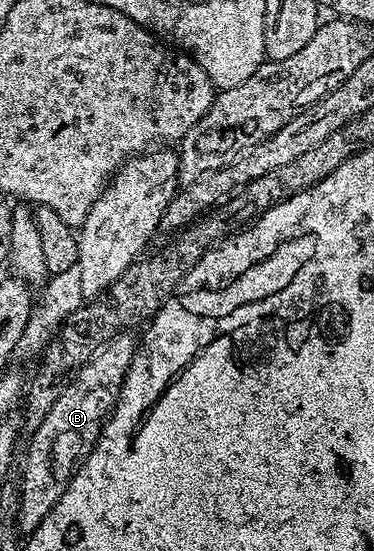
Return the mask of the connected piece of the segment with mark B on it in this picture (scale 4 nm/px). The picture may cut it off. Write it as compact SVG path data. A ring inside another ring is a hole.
M123 333L109 339L94 356L83 365L68 389L56 397L56 405L48 412L48 417L40 421L40 429L32 433L34 439L26 451L26 460L22 463L22 479L20 478L20 502L18 504L17 526L23 532L34 531L44 517L60 501L64 489L68 489L70 479L80 466L87 448L98 443L102 435L102 424L118 402L118 394L124 385L124 377L132 365L132 357L136 350L136 339L133 334Z

